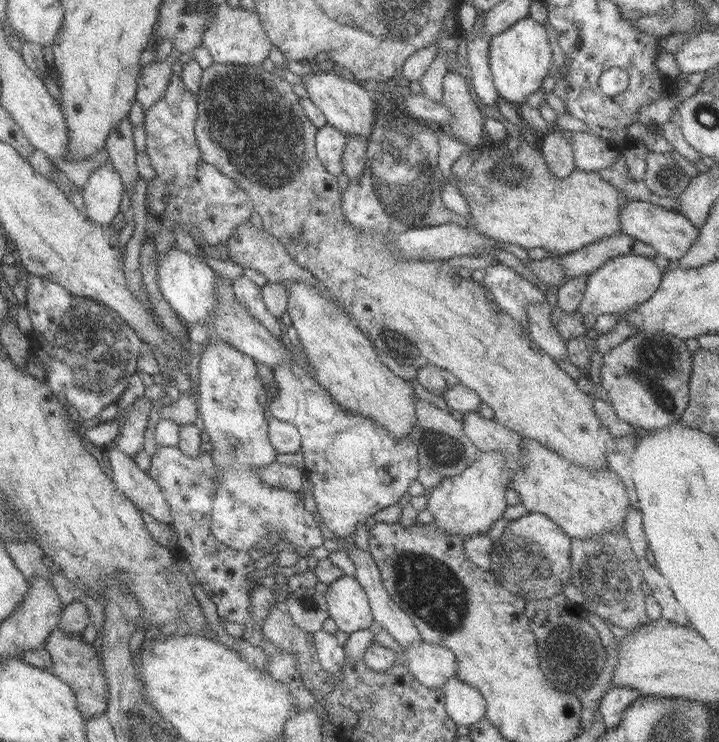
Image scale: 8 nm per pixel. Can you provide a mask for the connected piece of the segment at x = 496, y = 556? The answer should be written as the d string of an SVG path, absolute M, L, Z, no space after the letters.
M528 513L510 521L504 533L493 544L490 572L506 590L522 600L552 598L562 594L562 588L572 583L572 539L549 516Z

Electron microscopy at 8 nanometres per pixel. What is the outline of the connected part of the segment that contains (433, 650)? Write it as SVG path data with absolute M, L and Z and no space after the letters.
M420 640L404 646L405 665L413 677L424 686L442 687L450 678L456 677L456 655L441 644L430 644Z

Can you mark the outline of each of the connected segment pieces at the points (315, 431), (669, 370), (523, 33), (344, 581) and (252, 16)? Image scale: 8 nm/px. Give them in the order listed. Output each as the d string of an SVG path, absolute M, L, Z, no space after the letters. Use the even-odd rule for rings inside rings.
M286 360L273 368L273 371L280 394L269 402L268 408L274 418L294 424L300 432L307 482L314 494L317 512L322 516L321 522L324 522L336 537L353 537L358 522L365 523L383 508L399 504L404 493L408 492L409 486L418 478L418 471L422 467L418 448L409 436L403 440L394 439L378 422L360 414L346 412L345 408L338 406L334 398L296 362Z
M637 331L624 342L621 342L602 358L600 368L600 384L608 393L610 405L614 407L616 415L624 422L635 427L642 427L648 432L664 430L672 422L681 420L685 408L690 402L690 376L692 376L692 358L694 352L688 350L686 339L668 335L650 335L649 332ZM654 382L662 382L664 390L672 394L676 390L676 414L674 410L660 404L654 392L662 389L654 389Z
M531 17L518 20L506 31L490 39L488 52L493 83L499 96L508 102L520 105L530 94L540 90L544 77L552 65L552 48L547 34L549 31Z
M344 575L331 582L324 595L329 617L336 622L338 631L350 635L375 627L366 591L355 576Z
M239 7L210 20L208 28L203 31L201 45L209 50L214 63L260 65L269 56L273 44L264 31L258 14Z

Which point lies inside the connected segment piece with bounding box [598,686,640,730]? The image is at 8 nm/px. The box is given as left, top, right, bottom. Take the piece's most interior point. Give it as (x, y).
(617, 700)

